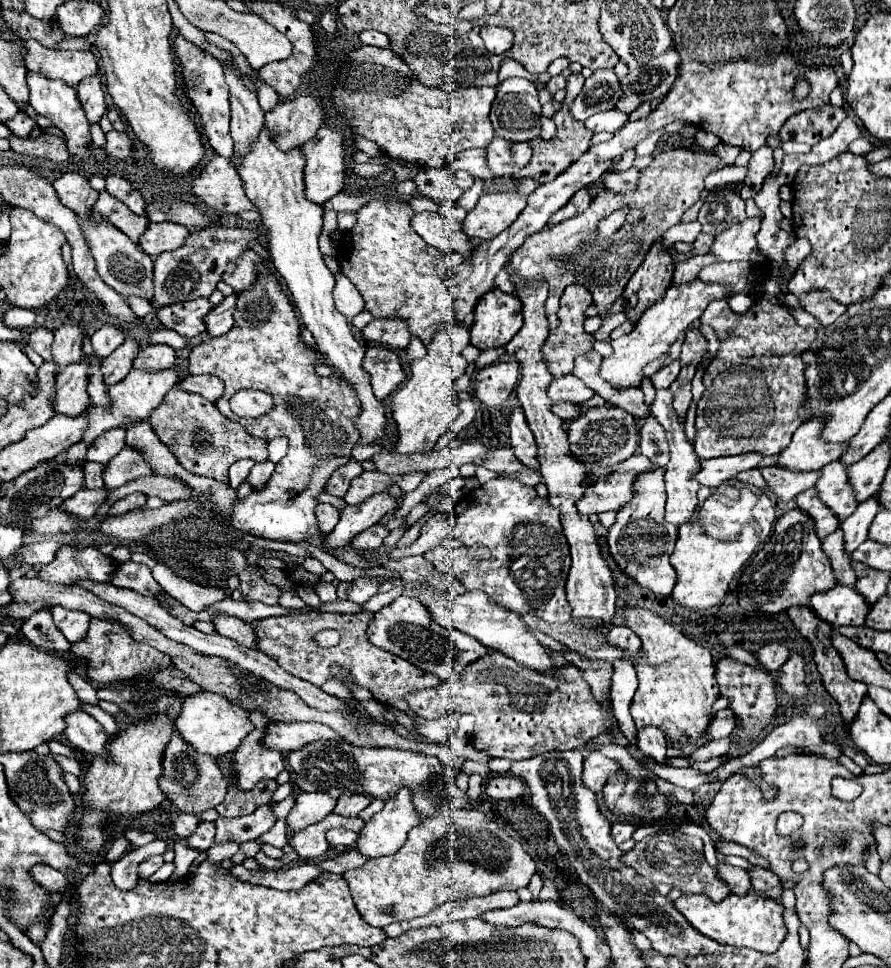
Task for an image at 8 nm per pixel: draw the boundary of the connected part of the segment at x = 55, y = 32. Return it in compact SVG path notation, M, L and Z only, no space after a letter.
M4 11L6 21L10 27L22 37L22 39L34 39L40 41L44 47L52 49L68 49L68 51L90 51L88 37L70 37L66 35L56 19L34 19L26 13L16 11Z

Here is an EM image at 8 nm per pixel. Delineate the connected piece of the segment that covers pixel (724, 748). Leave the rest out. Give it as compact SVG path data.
M722 737L722 739L716 739L716 741L708 743L706 747L698 749L694 759L696 759L696 761L706 761L706 759L712 759L712 757L722 757L722 755L726 755L730 749L732 749L732 737Z

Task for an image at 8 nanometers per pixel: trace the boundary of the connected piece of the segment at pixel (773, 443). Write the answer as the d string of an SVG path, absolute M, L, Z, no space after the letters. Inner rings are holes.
M764 293L754 297L752 307L746 313L730 311L726 301L712 301L700 317L700 323L710 325L718 335L720 347L716 359L708 365L704 375L704 395L696 407L696 437L694 447L700 459L726 457L758 451L762 455L774 455L786 449L794 431L802 425L798 411L808 401L806 397L806 363L802 353L810 349L810 343L816 339L814 329L800 327L788 307L772 305Z

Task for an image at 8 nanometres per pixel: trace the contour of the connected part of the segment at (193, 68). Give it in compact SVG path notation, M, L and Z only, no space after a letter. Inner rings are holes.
M182 35L176 37L174 41L174 49L178 53L178 59L182 63L184 69L184 81L186 81L186 95L192 99L192 103L196 105L202 125L206 129L208 141L212 145L212 149L222 155L222 157L230 157L234 153L234 141L230 139L230 107L228 107L228 87L224 81L224 73L222 73L222 65L218 59L214 59L210 53L206 53L204 49L200 49L198 45L190 43L188 39L184 39Z

